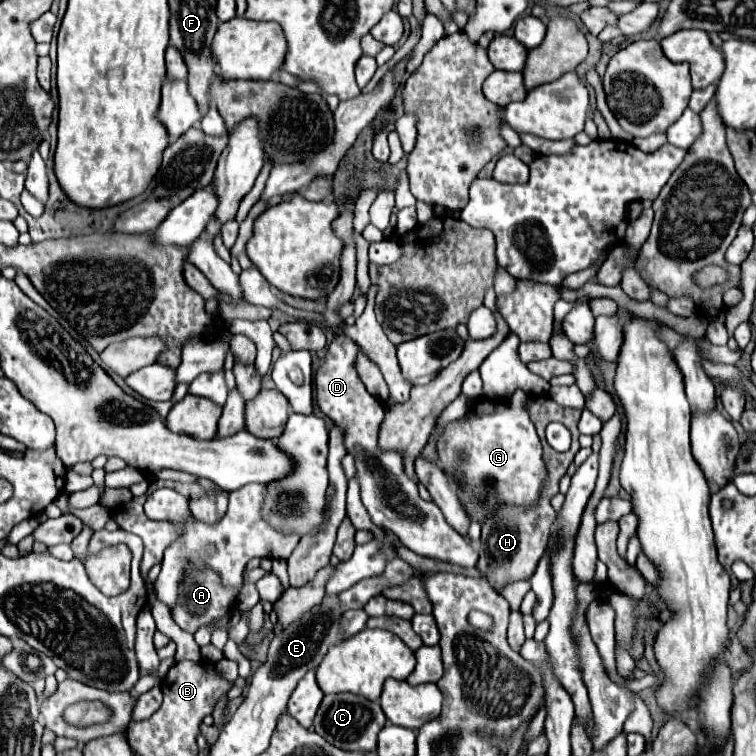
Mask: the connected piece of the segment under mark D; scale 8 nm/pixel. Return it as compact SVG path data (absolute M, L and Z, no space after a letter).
M347 336L333 338L333 342L327 346L323 364L315 372L315 402L321 412L345 432L343 444L347 454L355 458L355 478L359 480L361 502L371 516L371 522L383 530L393 532L405 548L421 556L447 560L459 566L475 566L475 548L445 522L437 504L427 502L419 496L417 484L405 474L403 452L379 448L377 436L385 416L385 406L379 398L371 396L365 384L359 380L355 368L357 350L357 344L353 344L353 340L349 340Z

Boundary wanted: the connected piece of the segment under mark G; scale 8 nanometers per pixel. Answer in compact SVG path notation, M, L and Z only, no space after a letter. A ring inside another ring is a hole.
M517 390L509 398L509 402L497 406L495 414L481 416L481 418L469 416L469 418L455 420L455 422L447 424L447 428L443 430L443 434L439 438L437 450L439 450L441 466L447 472L453 472L453 468L459 466L459 470L461 470L461 478L459 478L461 480L461 502L465 504L469 516L473 520L479 520L479 522L485 520L485 516L489 512L493 512L497 506L501 506L501 504L531 506L539 498L539 492L541 492L543 482L547 478L547 470L545 470L545 462L541 458L543 450L541 450L539 436L537 436L537 432L533 428L533 422L529 420L529 414L525 412L525 400L527 400L527 394L523 390ZM461 452L465 452L469 456L465 462L459 460Z

